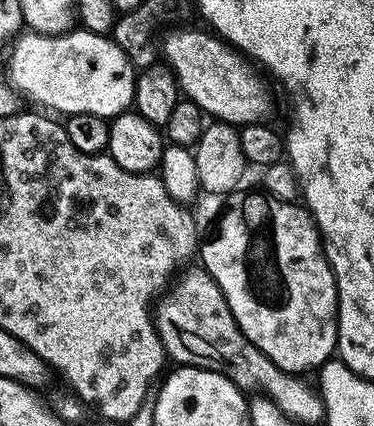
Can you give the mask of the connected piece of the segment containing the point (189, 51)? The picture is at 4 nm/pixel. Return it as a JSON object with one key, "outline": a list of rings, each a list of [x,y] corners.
{"outline":[[[179,28],[163,40],[163,56],[167,59],[164,61],[175,75],[180,93],[208,117],[224,124],[242,126],[260,123],[271,104],[271,96],[263,85],[264,77],[255,76],[256,69],[230,44],[210,31],[202,31]]]}

